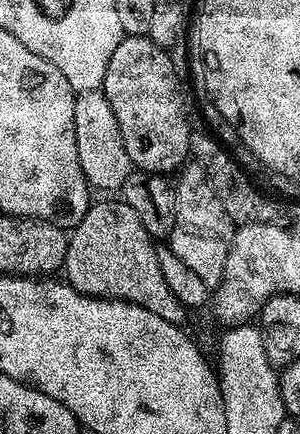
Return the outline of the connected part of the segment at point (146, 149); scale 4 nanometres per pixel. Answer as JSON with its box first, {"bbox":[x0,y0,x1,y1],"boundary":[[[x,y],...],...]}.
{"bbox":[100,35,192,175],"boundary":[[[126,35],[116,45],[112,61],[108,61],[108,73],[100,88],[108,97],[108,105],[112,105],[112,113],[116,113],[131,164],[153,175],[177,172],[190,155],[192,128],[178,84],[178,71],[170,55],[167,48],[156,45],[145,35]]]}

